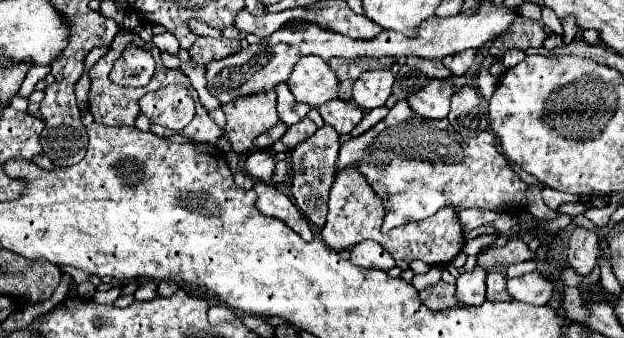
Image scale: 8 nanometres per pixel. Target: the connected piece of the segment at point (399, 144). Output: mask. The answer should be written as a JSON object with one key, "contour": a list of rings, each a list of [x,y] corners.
{"contour":[[[407,100],[397,102],[389,110],[387,118],[383,118],[365,134],[349,138],[347,142],[341,144],[335,174],[345,170],[349,164],[357,164],[357,170],[365,176],[367,184],[381,198],[385,206],[385,222],[389,222],[389,224],[383,224],[383,232],[389,232],[391,228],[407,224],[407,222],[433,216],[443,206],[453,206],[455,212],[461,212],[467,208],[479,208],[479,210],[495,210],[495,212],[509,212],[509,214],[521,214],[523,204],[527,208],[527,198],[525,198],[527,184],[509,166],[509,162],[497,152],[493,132],[485,130],[479,136],[463,138],[451,128],[447,118],[425,120],[413,114],[409,110]]]}

